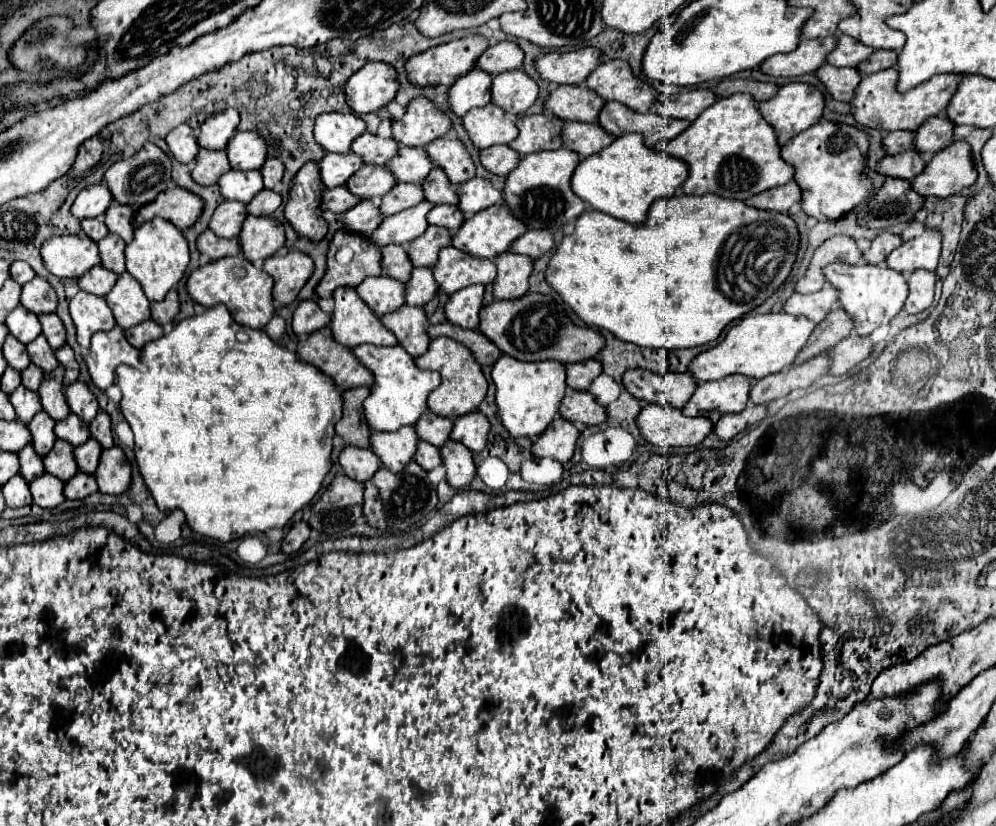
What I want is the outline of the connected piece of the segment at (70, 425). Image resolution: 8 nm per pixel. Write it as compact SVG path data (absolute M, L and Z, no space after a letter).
M69 414L69 418L57 422L55 436L71 442L73 446L79 446L79 444L83 444L83 442L89 440L87 426L89 426L87 422L79 422L79 418L75 418L75 414Z

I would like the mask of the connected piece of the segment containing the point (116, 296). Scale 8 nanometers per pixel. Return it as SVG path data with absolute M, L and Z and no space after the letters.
M127 272L119 276L113 290L107 294L107 304L111 306L117 324L125 330L151 318L151 302L143 294L139 282L135 282L135 278L131 278Z

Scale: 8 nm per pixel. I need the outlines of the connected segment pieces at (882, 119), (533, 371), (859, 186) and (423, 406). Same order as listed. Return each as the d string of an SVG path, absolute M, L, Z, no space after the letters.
M895 68L867 74L863 76L853 98L855 120L863 126L881 130L917 130L917 126L921 126L923 120L939 116L943 114L943 110L947 110L947 102L951 100L951 94L955 94L961 78L965 78L965 74L937 74L935 78L915 86L909 92L899 92L899 72Z
M503 354L493 364L493 382L497 386L497 408L503 426L513 436L537 438L547 430L555 416L559 416L559 402L565 398L567 376L565 366L559 362L519 362Z
M821 120L809 130L803 130L783 146L783 158L795 164L795 182L799 184L803 198L801 208L807 216L819 222L839 220L855 206L871 196L873 182L867 176L867 154L869 154L869 134L857 126L835 124Z
M355 346L353 354L361 360L363 366L367 366L375 374L375 384L371 388L371 394L363 402L365 408L365 420L373 430L385 430L393 432L401 426L415 424L423 412L427 412L427 394L435 390L441 382L439 372L421 370L415 366L415 358L403 350L403 346Z

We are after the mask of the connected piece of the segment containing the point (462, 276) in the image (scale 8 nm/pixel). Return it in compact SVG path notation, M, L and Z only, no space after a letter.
M447 246L439 252L433 274L439 288L453 294L471 284L491 284L495 280L495 262L489 258L471 258L471 254Z

